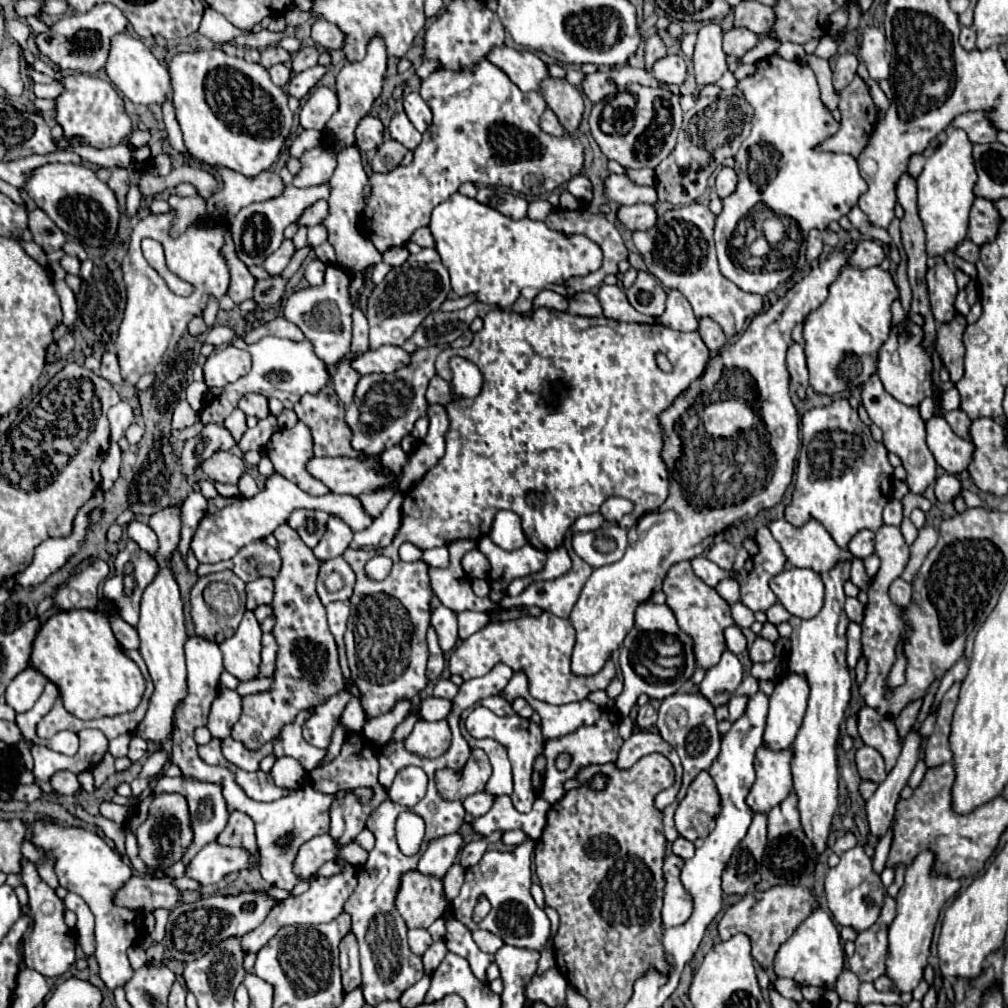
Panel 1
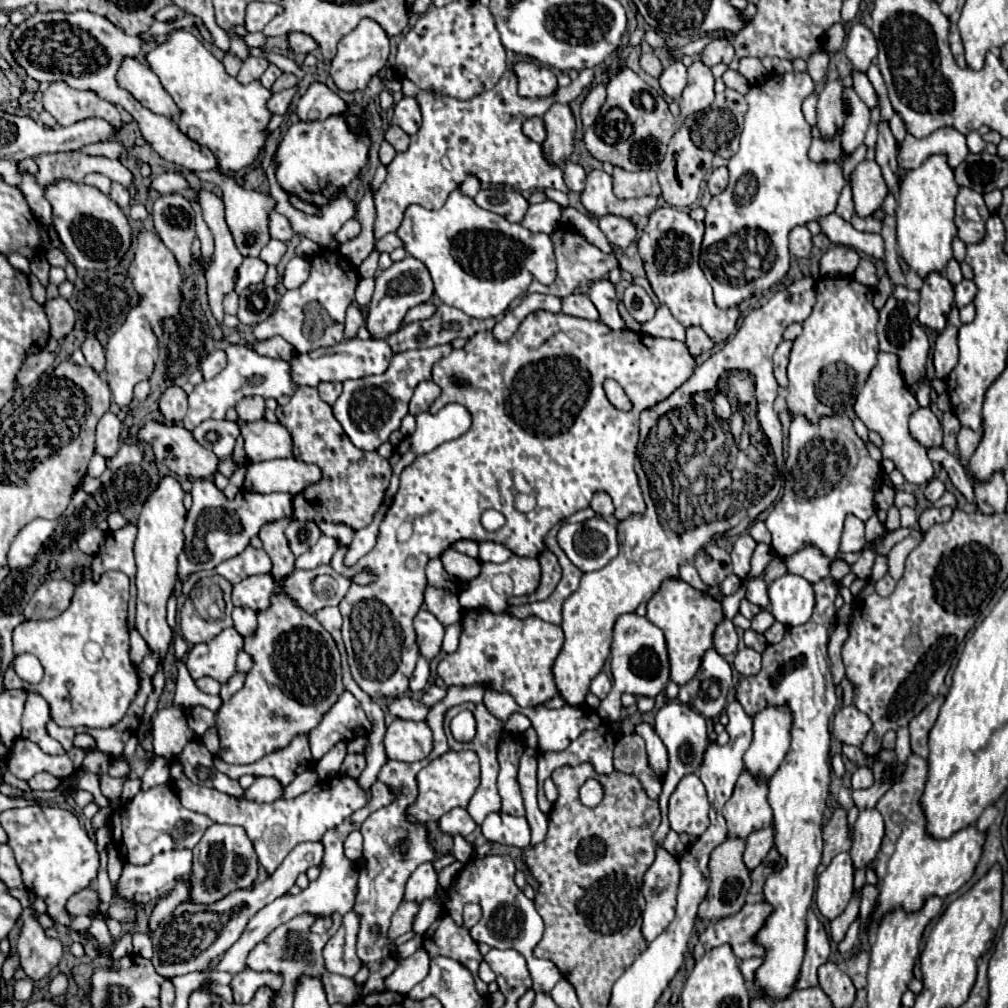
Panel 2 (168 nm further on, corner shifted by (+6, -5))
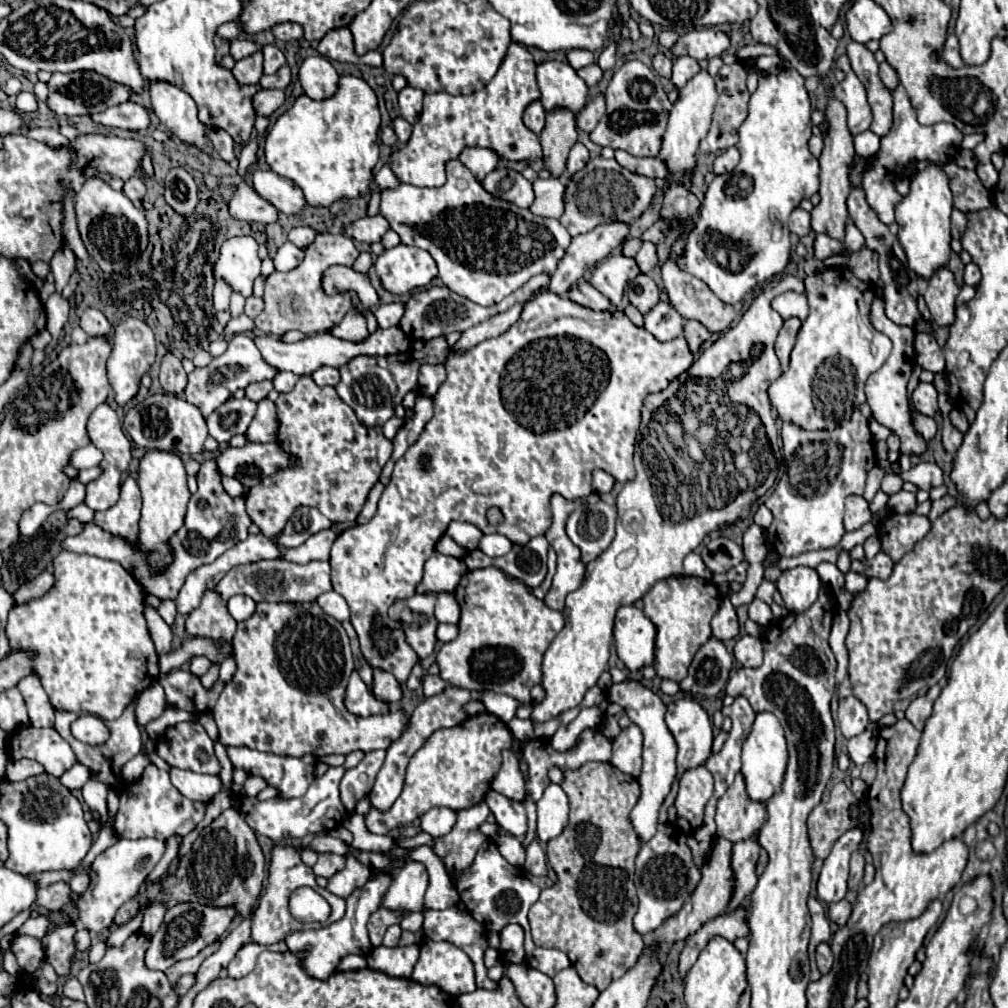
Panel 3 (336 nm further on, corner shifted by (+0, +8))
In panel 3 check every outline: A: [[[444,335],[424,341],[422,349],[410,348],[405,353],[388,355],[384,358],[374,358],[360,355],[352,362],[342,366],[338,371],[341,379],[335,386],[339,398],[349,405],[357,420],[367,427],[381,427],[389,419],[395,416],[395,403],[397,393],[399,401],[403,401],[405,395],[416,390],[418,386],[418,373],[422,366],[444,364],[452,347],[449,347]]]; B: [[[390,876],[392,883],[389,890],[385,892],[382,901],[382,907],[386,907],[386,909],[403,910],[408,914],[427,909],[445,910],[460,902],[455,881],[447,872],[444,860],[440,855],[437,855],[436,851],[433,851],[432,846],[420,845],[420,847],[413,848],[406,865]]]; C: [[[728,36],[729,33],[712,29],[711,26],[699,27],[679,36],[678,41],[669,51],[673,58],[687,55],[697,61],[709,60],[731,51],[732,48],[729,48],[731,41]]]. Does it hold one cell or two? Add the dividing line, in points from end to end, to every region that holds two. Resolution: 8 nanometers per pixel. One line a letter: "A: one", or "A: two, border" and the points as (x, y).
A: one
B: two, border (407, 861), (420, 861), (428, 873), (428, 884), (423, 896), (424, 909)
C: one

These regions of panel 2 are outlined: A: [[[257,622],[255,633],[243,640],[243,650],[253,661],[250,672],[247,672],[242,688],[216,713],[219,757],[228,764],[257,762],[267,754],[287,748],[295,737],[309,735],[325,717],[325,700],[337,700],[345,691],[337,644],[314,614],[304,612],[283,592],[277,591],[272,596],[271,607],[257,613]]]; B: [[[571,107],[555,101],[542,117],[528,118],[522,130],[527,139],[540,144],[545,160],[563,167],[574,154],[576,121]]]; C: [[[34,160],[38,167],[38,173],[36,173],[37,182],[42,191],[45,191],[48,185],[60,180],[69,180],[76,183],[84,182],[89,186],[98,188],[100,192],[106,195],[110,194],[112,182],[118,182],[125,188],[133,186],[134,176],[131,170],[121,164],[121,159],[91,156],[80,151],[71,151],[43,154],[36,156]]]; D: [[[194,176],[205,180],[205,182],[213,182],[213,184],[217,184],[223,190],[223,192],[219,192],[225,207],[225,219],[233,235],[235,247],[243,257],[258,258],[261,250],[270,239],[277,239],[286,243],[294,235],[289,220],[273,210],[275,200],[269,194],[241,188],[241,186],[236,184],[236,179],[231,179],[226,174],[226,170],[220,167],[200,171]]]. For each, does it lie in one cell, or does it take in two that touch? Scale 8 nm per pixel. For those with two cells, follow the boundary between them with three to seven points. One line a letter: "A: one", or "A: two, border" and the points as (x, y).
A: one
B: two, border (542, 117), (545, 132), (542, 144)
C: two, border (83, 181), (90, 172), (102, 173), (112, 181)
D: two, border (274, 211), (267, 217), (270, 238)

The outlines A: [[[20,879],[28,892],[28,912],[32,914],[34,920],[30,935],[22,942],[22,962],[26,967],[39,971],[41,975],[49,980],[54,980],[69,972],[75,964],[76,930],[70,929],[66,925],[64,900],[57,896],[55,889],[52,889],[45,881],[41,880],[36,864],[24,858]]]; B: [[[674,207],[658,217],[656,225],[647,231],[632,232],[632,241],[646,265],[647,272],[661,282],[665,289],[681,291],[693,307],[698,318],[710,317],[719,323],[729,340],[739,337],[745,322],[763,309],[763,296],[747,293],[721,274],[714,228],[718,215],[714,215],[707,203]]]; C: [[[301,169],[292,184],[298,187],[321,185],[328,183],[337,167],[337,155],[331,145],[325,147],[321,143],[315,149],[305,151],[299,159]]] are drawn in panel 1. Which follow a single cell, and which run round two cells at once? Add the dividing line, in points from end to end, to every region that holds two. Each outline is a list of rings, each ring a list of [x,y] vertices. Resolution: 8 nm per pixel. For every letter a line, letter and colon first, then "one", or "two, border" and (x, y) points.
A: one
B: one
C: one

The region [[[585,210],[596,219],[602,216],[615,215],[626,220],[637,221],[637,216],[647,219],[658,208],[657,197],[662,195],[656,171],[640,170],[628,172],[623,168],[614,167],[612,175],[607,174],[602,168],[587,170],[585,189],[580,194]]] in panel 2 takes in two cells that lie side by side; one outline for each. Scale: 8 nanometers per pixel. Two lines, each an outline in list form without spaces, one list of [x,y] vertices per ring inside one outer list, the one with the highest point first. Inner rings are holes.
[[[602,168],[587,170],[585,189],[580,194],[585,210],[596,219],[615,215],[626,220],[637,221],[637,216],[647,219],[658,208],[657,197],[642,196],[637,198],[618,198],[613,191],[612,175]]]
[[[614,167],[612,179],[613,191],[618,198],[659,197],[662,195],[657,173],[653,170],[628,172],[623,168]]]

